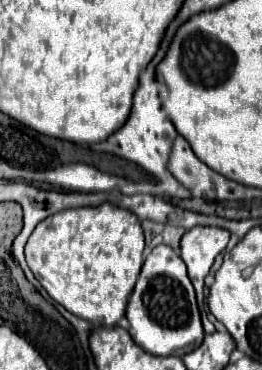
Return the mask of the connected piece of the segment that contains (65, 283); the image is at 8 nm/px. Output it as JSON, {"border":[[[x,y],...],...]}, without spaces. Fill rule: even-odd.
{"border":[[[111,203],[77,207],[35,227],[25,257],[41,287],[69,313],[97,325],[113,327],[125,315],[127,299],[143,265],[143,229],[135,213]]]}

